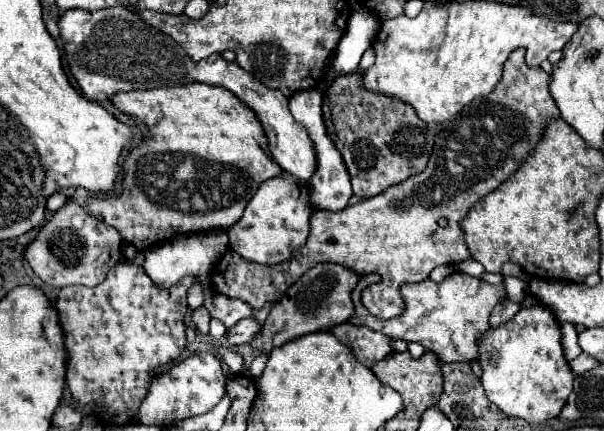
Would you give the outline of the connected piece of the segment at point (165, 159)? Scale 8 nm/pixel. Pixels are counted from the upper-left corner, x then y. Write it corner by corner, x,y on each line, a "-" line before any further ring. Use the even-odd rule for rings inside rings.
187,84
175,88
151,88
151,90
129,90
111,96
111,102
117,110
129,118
141,120
149,136
135,144
129,156
123,162
123,182
119,194
109,196
89,196
87,212
95,218
103,218
109,226
117,228
121,236
133,244
137,250
147,250
149,246
167,240
175,234
187,232
205,232
229,228
243,216
245,204
257,192
259,184
281,174
279,164
259,146
265,140
265,132
253,114
237,96
221,86
209,84
-
129,166
163,166
155,178
145,168

